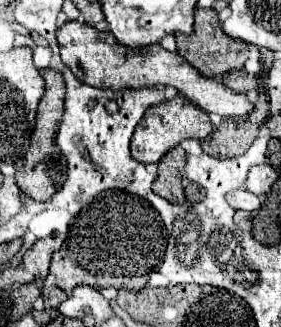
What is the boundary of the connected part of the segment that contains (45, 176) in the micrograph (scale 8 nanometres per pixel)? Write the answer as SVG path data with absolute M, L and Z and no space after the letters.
M40 69L40 75L46 81L46 91L44 91L42 101L38 103L36 127L32 133L30 149L26 151L24 159L16 163L16 183L34 201L48 201L66 181L66 161L56 145L56 133L62 119L62 111L64 111L64 79L62 79L62 73L54 69Z

